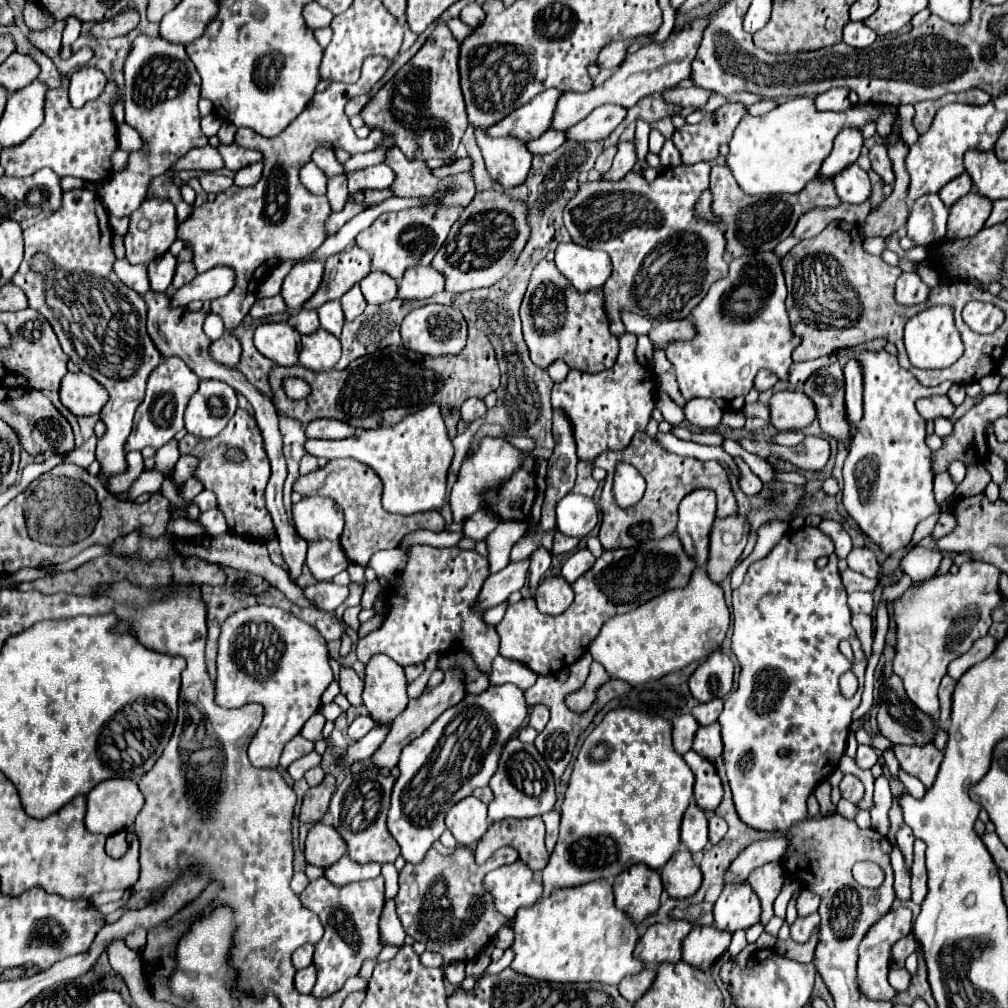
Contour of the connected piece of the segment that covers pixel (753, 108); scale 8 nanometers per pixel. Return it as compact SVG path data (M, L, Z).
M763 100L760 103L747 106L748 113L753 116L758 116L769 112L777 106L774 101Z

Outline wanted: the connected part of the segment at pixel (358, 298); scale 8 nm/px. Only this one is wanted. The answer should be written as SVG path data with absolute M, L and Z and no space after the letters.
M356 284L354 288L350 288L342 298L340 298L340 304L342 304L342 310L344 310L344 316L346 320L354 320L356 316L360 316L366 308L366 300L360 292L360 286Z

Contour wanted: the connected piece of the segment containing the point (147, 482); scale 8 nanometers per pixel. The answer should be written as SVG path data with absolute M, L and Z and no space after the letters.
M144 470L144 472L140 474L140 478L132 484L132 488L126 492L126 498L128 498L128 500L134 500L136 496L140 496L140 494L144 494L144 492L154 494L154 492L160 490L162 482L164 482L166 478L170 478L170 476L172 476L172 474L162 474L162 472L156 472L156 470Z

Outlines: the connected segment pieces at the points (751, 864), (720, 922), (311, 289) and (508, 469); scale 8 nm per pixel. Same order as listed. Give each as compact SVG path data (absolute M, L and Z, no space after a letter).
M772 836L772 838L766 838L766 840L758 840L754 844L750 844L730 864L726 880L744 882L754 868L764 866L764 864L774 862L774 860L782 860L786 850L788 850L788 838L786 836Z
M726 884L714 904L714 926L736 932L760 920L760 900L750 884Z
M300 260L282 284L282 298L288 308L298 310L320 286L324 264L320 260Z
M484 438L480 442L480 450L470 454L468 458L464 458L462 468L458 472L458 480L452 488L450 494L450 510L452 510L452 518L454 522L464 522L468 520L476 510L484 508L484 500L482 500L482 492L486 492L488 488L494 488L494 484L504 482L506 478L512 476L512 472L522 464L522 452L516 450L514 446L506 444L504 440L498 438Z

